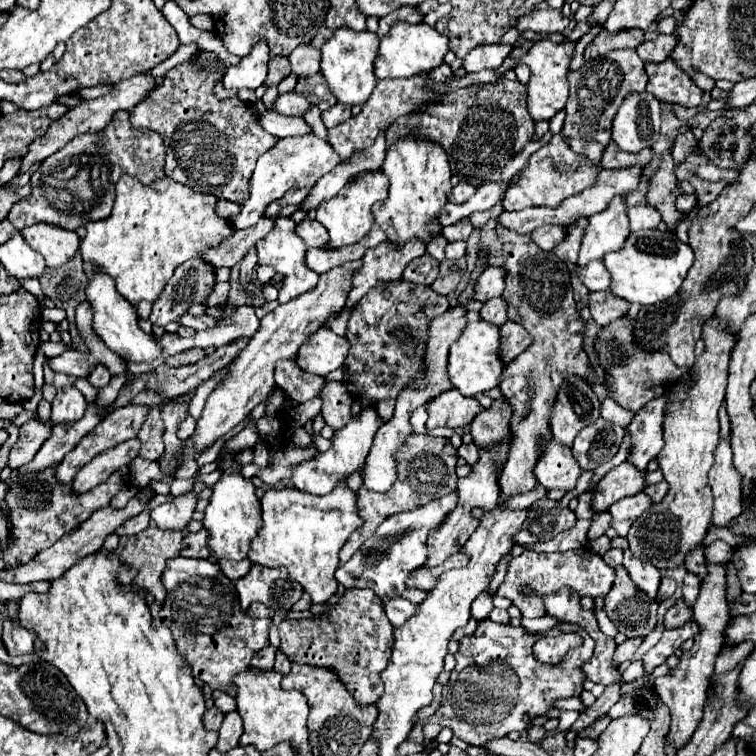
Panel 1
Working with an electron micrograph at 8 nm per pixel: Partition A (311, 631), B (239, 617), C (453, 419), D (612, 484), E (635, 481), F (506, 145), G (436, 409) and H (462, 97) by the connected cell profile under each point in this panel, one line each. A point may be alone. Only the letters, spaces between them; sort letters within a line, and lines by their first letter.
A
B
C G
D E
F H

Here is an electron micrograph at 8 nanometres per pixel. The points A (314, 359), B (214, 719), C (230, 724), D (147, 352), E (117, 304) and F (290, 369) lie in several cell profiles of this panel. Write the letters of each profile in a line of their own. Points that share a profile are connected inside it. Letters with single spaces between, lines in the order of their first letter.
A
B
C
D E
F

